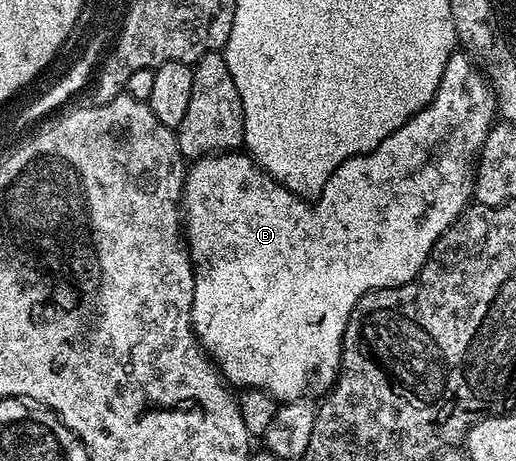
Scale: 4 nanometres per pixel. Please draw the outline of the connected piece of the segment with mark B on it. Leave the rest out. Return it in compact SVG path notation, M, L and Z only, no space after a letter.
M454 52L449 56L449 63L443 72L443 80L439 80L437 97L432 98L411 120L407 120L403 128L391 132L391 136L387 136L387 140L383 140L383 144L379 144L370 154L359 154L355 158L346 160L331 176L331 180L327 180L321 197L312 204L298 198L285 186L279 185L245 152L209 154L205 158L196 159L186 169L181 201L183 238L187 243L189 261L193 263L193 303L189 315L198 342L205 349L205 353L213 359L222 378L230 387L263 390L270 397L281 402L296 402L297 399L306 397L305 389L309 386L309 377L312 374L319 385L325 386L324 388L332 387L337 380L337 369L341 367L343 332L347 328L347 320L357 301L371 290L402 286L413 279L429 259L431 248L437 243L439 236L443 236L449 225L459 215L465 213L470 205L475 194L475 167L479 151L487 140L489 129L493 127L496 114L497 100L484 73L478 69L468 54Z

